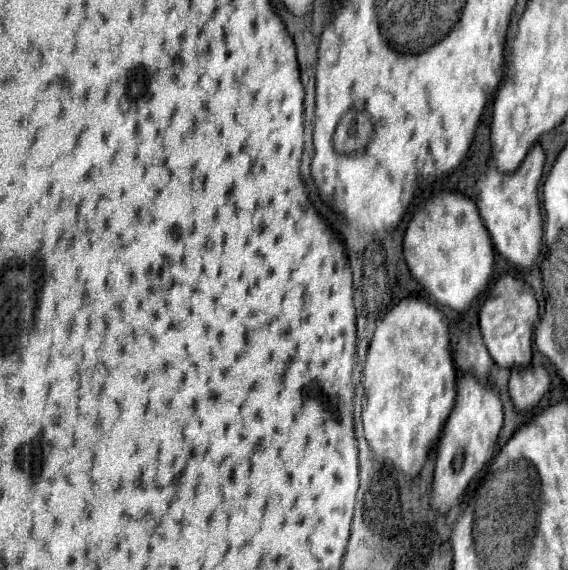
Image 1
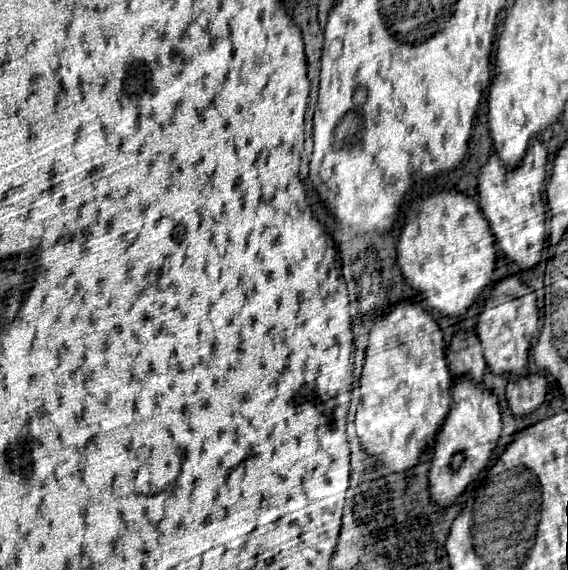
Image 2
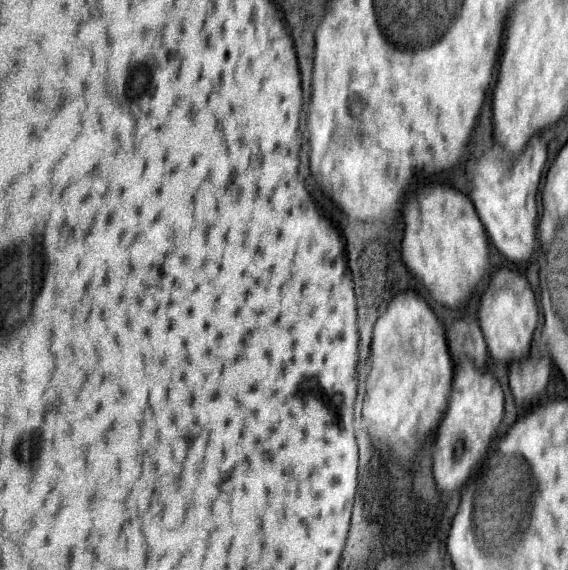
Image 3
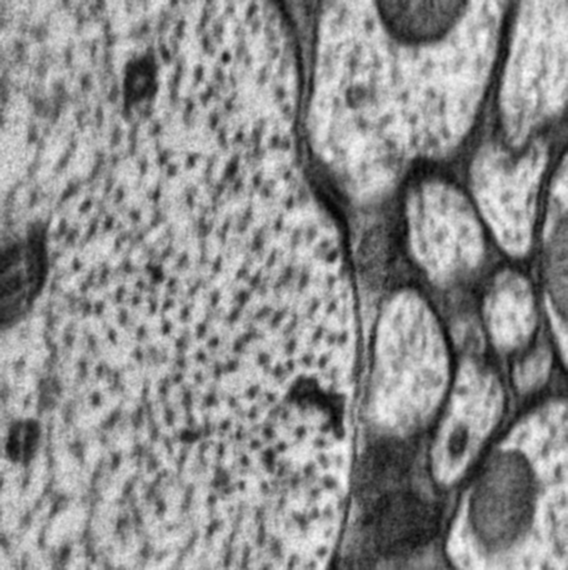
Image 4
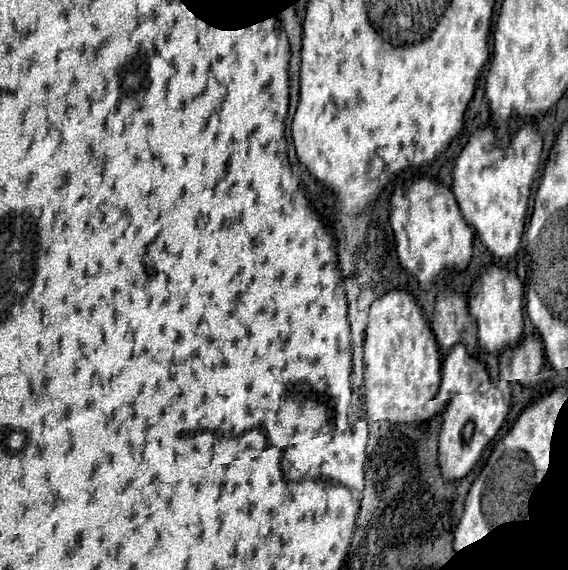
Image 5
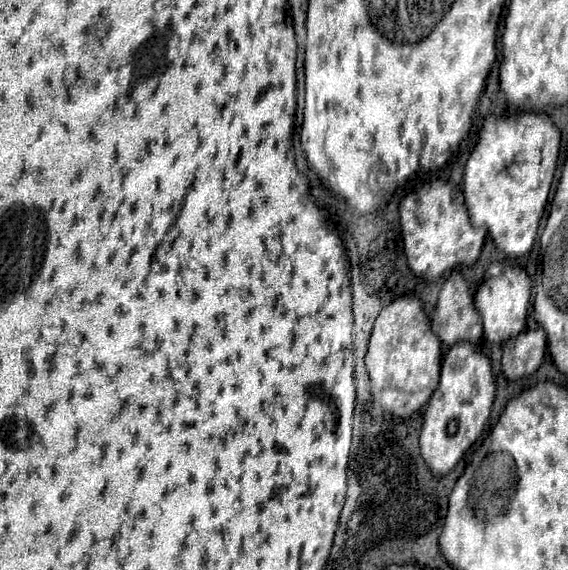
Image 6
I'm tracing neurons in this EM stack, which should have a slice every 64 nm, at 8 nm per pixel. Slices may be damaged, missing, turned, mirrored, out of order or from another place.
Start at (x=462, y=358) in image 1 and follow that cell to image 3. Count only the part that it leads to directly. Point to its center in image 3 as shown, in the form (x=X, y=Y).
(x=466, y=341)

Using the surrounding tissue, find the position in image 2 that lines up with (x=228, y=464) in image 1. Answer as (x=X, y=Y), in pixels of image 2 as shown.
(x=223, y=469)

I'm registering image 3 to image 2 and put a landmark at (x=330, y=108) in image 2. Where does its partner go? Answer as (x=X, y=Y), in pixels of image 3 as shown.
(x=327, y=115)

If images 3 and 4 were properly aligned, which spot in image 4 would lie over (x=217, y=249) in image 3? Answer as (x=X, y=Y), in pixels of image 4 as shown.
(x=213, y=250)

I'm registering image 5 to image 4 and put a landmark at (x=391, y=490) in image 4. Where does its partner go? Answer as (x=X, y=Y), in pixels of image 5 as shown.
(x=404, y=487)

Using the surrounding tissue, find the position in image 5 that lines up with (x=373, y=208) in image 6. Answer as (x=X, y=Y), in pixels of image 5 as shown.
(x=361, y=195)

